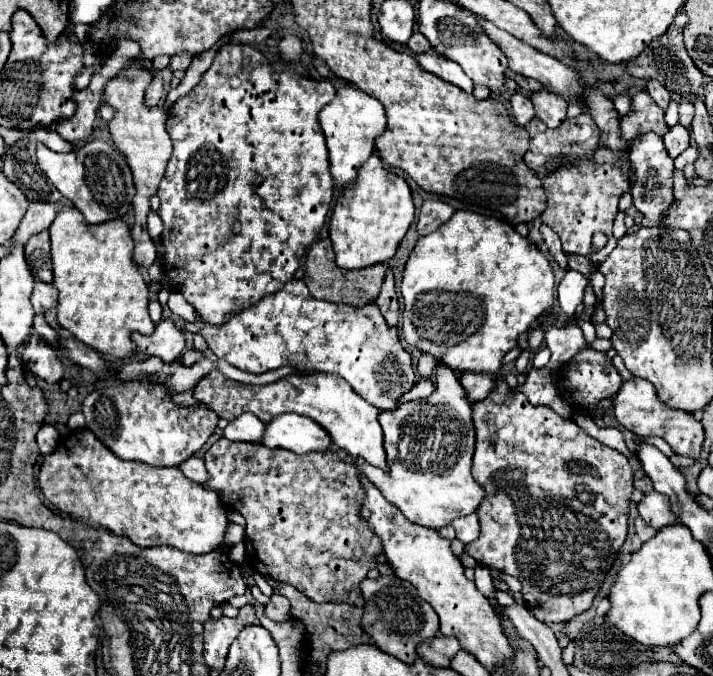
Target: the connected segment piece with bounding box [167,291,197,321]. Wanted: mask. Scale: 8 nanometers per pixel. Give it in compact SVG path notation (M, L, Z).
M173 291L173 293L171 293L167 305L169 305L169 309L171 309L175 315L183 317L185 321L195 321L195 317L197 317L193 305L189 305L189 303L185 301L185 297L183 297L179 291Z

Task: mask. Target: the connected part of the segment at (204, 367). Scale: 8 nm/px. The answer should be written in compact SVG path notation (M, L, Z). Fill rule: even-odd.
M203 359L195 365L183 365L179 363L179 367L173 371L173 375L169 377L167 381L167 387L173 391L173 393L183 393L183 391L191 391L199 379L211 371L215 365L209 361L209 359Z

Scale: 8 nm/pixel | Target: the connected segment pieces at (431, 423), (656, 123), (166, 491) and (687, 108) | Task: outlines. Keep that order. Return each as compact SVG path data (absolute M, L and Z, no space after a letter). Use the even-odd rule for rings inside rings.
M439 363L437 367L437 389L433 395L403 403L391 413L379 413L379 421L383 427L387 471L367 465L367 461L355 461L355 467L375 487L379 487L409 521L439 529L479 507L483 489L471 475L475 449L471 403L465 399L465 391L457 375L447 365Z
M647 91L637 93L631 99L631 113L623 117L623 135L627 141L635 137L635 133L647 133L655 131L657 135L667 133L667 125L663 121L665 111L649 97Z
M89 429L69 431L55 453L43 457L37 479L45 499L61 511L127 535L137 545L171 545L195 555L223 545L227 513L215 491L193 483L177 467L155 469L139 461L117 459Z
M681 101L681 105L679 105L679 123L689 129L691 121L693 121L693 105L691 105L691 101Z

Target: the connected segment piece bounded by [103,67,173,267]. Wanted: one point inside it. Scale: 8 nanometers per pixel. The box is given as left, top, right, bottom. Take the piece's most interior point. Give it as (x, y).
(138, 131)

